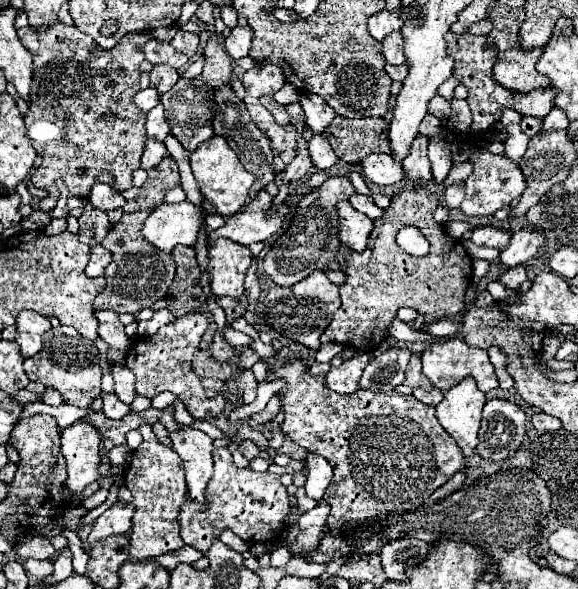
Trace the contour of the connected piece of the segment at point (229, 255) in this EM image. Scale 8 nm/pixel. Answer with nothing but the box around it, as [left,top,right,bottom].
[210,238,252,298]

